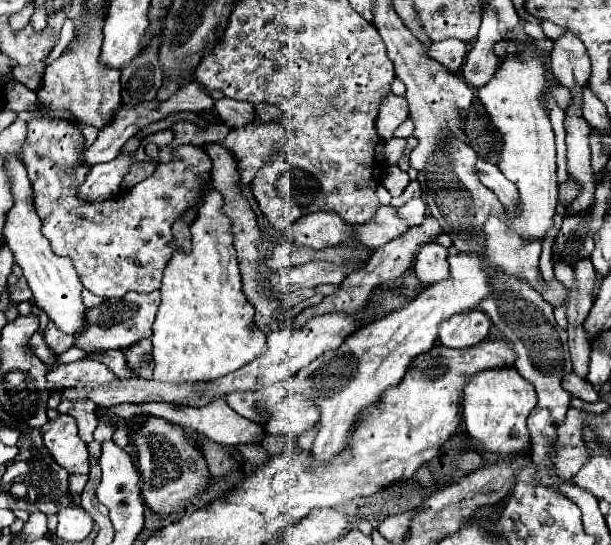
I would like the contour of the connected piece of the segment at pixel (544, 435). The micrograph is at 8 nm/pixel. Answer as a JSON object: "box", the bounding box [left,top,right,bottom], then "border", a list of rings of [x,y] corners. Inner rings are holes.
{"box":[479,279,573,463],"border":[[[495,279],[495,283],[491,283],[491,295],[487,295],[487,299],[483,299],[479,307],[489,315],[489,319],[503,333],[503,337],[511,341],[517,353],[515,369],[537,391],[537,405],[527,419],[527,429],[535,453],[533,461],[541,463],[551,451],[551,441],[555,439],[555,425],[565,419],[571,401],[571,395],[561,387],[561,377],[573,371],[567,347],[567,331],[557,325],[553,317],[553,307],[549,307],[549,303],[545,303],[543,297],[529,283],[523,283],[523,279]]]}

